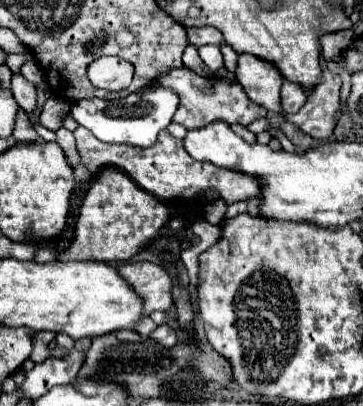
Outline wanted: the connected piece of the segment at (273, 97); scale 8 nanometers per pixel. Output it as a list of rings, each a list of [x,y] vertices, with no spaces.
[[[242,53],[238,57],[236,79],[254,103],[266,107],[268,111],[274,111],[274,113],[282,115],[280,87],[284,83],[284,77],[276,69],[274,63],[270,63],[266,59],[260,59],[256,55]]]

